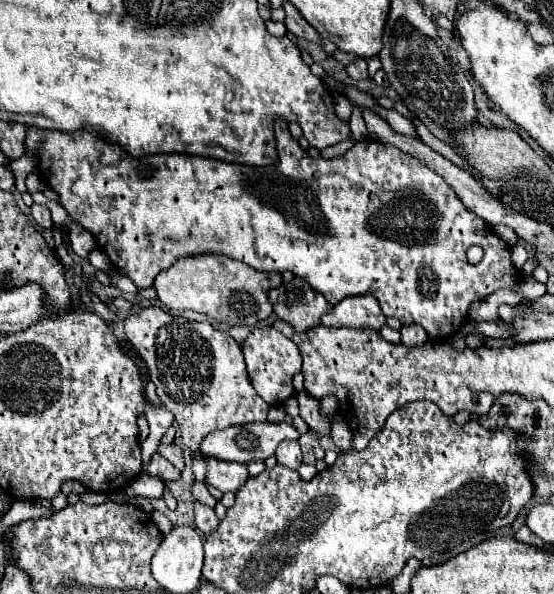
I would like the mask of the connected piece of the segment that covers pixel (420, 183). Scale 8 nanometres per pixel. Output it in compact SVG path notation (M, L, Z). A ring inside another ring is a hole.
M278 121L276 127L276 147L278 147L278 163L268 165L266 169L250 169L248 165L226 165L224 161L206 161L206 157L140 157L134 159L118 145L106 145L106 141L98 141L96 137L90 137L88 133L58 133L58 131L42 131L42 129L26 129L26 153L34 153L38 159L38 173L42 179L48 183L50 189L54 189L60 197L62 207L70 215L70 219L78 225L82 225L86 231L90 231L98 247L110 257L112 265L120 271L126 273L128 279L138 289L148 289L154 285L154 279L160 271L166 271L172 267L178 259L182 257L194 257L202 253L216 253L230 257L234 261L242 261L248 267L256 271L290 271L298 277L304 277L314 291L322 293L328 303L336 305L344 297L352 295L366 295L370 293L372 297L378 299L382 313L386 317L396 317L402 325L420 325L426 329L428 339L440 341L442 331L460 331L462 319L466 319L468 307L474 301L482 301L488 295L492 295L496 289L502 287L514 287L520 279L522 273L512 265L510 261L510 247L494 235L492 227L482 221L482 217L476 217L476 213L470 213L462 205L462 201L456 197L454 189L430 167L426 167L422 161L416 157L394 149L390 145L378 143L378 141L364 141L364 143L354 143L352 149L348 149L342 157L334 159L314 159L306 151L300 149L298 141L294 141L288 133L288 125L284 121ZM472 245L480 245L484 249L484 259L478 265L470 265L466 259L466 251Z

